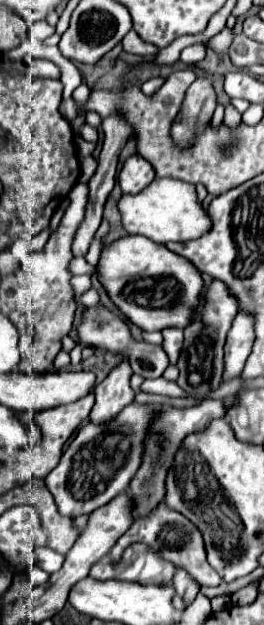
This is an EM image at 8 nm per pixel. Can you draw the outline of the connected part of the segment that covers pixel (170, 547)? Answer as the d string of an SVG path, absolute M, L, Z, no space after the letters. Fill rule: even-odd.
M161 504L157 510L153 510L147 518L141 518L141 520L131 524L131 528L111 548L111 560L113 562L115 562L115 558L119 560L123 548L133 544L133 542L147 542L159 554L163 554L165 560L175 562L175 566L183 566L201 586L219 586L221 584L219 574L215 574L215 570L211 570L211 566L209 566L207 558L205 558L205 548L203 548L201 532L195 530L195 526L191 526L191 522L185 516L181 516L179 512L167 508L165 504Z

